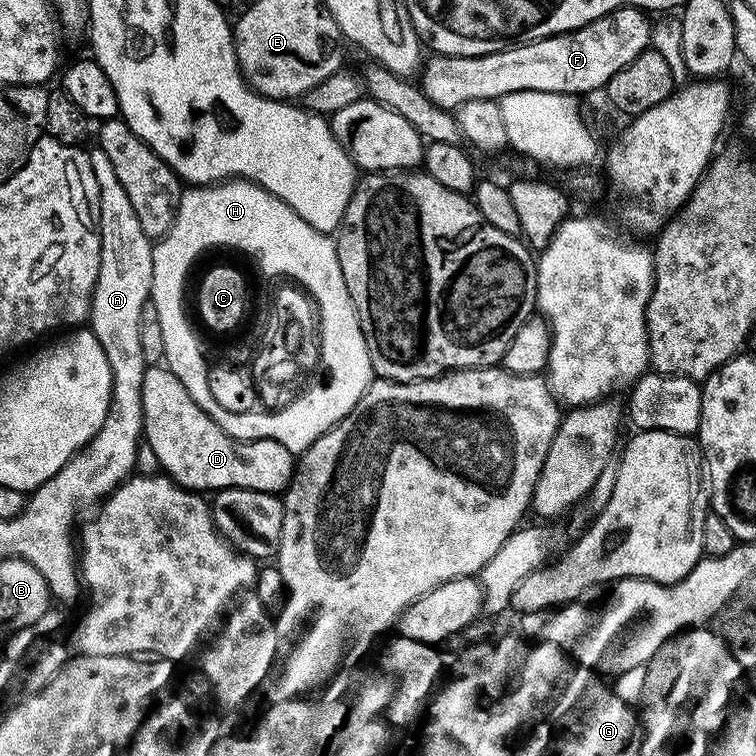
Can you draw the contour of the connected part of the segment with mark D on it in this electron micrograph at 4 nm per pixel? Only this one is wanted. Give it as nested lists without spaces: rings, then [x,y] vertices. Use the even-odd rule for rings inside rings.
[[[167,366],[145,367],[142,378],[143,439],[163,471],[191,492],[215,494],[225,488],[283,493],[296,472],[297,457],[277,440],[235,440],[194,398]]]

